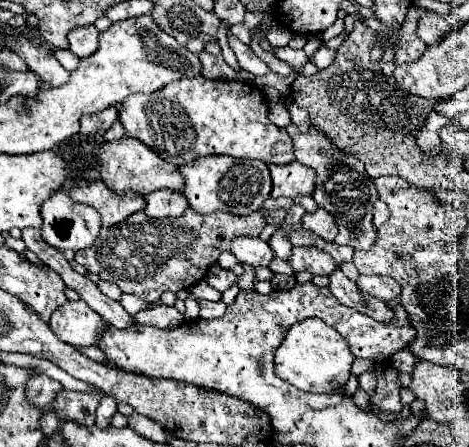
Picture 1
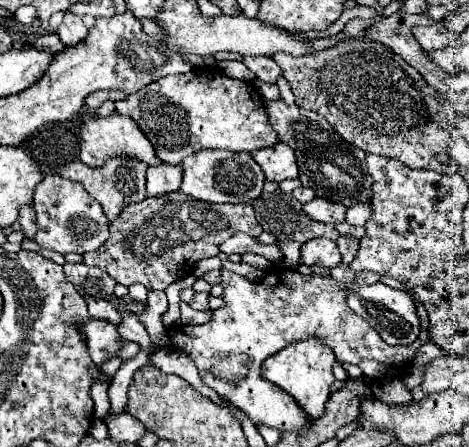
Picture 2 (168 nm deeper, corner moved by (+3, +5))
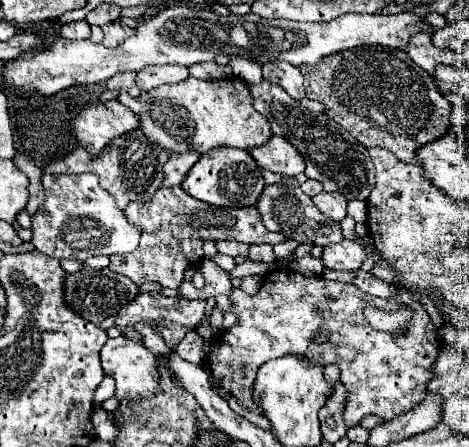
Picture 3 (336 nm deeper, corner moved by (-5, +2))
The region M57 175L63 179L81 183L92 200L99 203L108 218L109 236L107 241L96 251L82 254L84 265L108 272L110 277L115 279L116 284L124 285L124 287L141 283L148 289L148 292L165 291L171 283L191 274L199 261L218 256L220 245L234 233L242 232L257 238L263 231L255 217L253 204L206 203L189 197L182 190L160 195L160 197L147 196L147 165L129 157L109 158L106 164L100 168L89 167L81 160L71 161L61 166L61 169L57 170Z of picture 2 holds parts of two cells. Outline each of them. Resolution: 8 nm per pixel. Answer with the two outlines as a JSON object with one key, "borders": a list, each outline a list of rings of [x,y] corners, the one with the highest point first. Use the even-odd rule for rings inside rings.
{"borders":[[[[129,157],[109,158],[106,164],[100,168],[89,167],[81,160],[71,161],[61,166],[61,169],[57,170],[57,175],[63,179],[81,183],[92,200],[98,202],[102,207],[109,223],[114,222],[120,216],[126,205],[141,203],[147,199],[147,165]]],[[[182,190],[174,193],[149,197],[141,203],[126,205],[120,216],[109,223],[109,236],[107,241],[89,253],[82,254],[84,265],[97,267],[108,272],[116,284],[130,287],[135,283],[141,283],[149,291],[165,291],[168,285],[183,279],[196,269],[199,261],[218,256],[219,248],[224,241],[232,237],[236,232],[246,233],[248,236],[257,238],[263,229],[258,223],[253,204],[213,204],[193,199],[183,193]]]]}

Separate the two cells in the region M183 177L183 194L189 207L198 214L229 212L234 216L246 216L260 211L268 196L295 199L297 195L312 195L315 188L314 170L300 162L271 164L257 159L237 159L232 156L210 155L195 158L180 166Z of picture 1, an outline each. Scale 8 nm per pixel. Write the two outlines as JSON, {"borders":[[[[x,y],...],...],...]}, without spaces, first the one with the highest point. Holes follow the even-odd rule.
{"borders":[[[[224,155],[201,156],[180,166],[180,174],[184,181],[182,192],[189,207],[198,214],[222,211],[234,216],[246,216],[260,211],[272,190],[268,164],[257,159],[237,159]]],[[[300,162],[268,165],[272,181],[270,196],[295,199],[297,195],[312,195],[315,188],[314,170]]]]}

